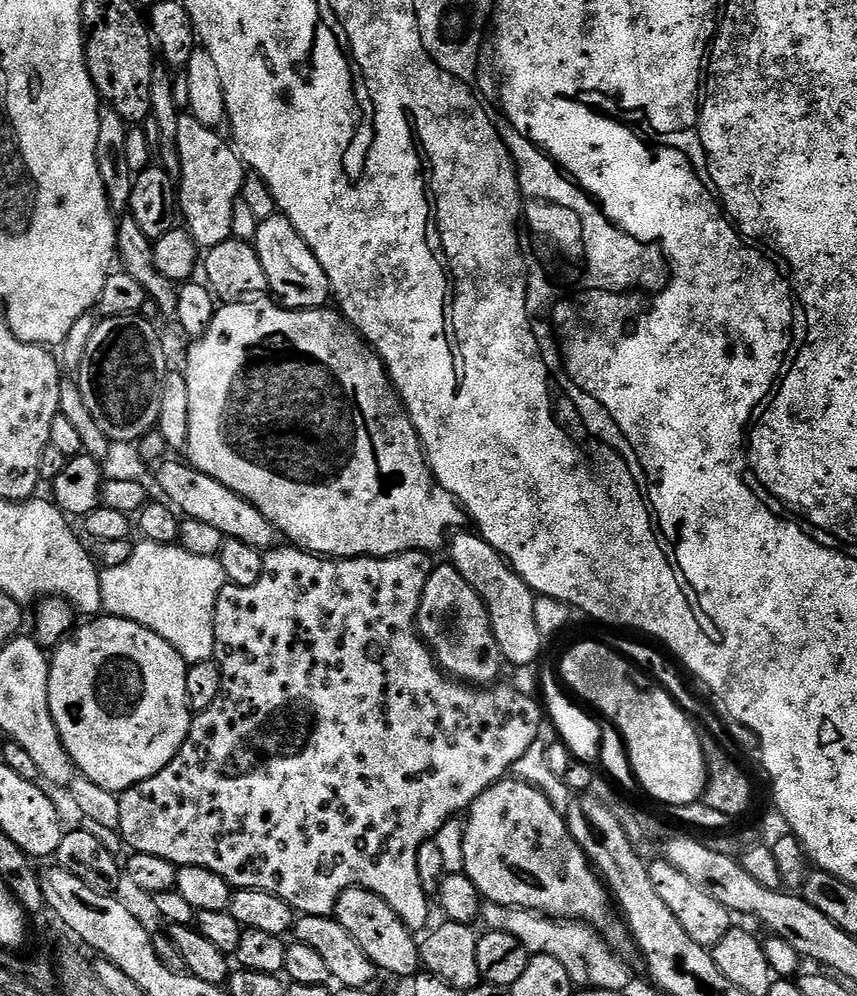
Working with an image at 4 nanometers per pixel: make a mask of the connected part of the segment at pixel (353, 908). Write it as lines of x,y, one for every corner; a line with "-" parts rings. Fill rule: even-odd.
347,888
338,898
334,919
346,926
346,930
350,930
350,938
354,938
354,942
358,942
358,946
366,950
366,954
376,963
381,973
393,972
396,976
412,978
421,971
417,937
378,894
365,888

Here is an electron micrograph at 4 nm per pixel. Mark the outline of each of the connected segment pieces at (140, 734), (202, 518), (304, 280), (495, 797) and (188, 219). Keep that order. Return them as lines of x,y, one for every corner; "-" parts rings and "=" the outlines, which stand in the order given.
104,614
99,618
89,619
84,622
80,629
78,628
69,631
68,635
56,645
50,656
48,665
50,670
50,682
48,683
50,714
58,726
58,734
62,738
73,764
76,765
77,773
88,778
90,782
94,782
95,786
100,786
102,790
119,794
146,778
154,778
154,774
158,774
158,770
166,767
186,742
188,731
194,719
194,713
188,703
188,695
186,694
186,674
190,666
182,658
182,654
178,654
178,650
174,650
174,646
170,646
170,642
166,642
166,638
154,634
138,622
130,622
117,616
=
168,458
155,469
156,480
164,491
163,499
177,513
187,518
198,518
198,522
206,522
209,526
222,530
222,534
229,540
241,540
246,546
254,546
261,550
268,550
277,543
278,533
275,526
248,500
244,500
234,490
222,486
210,474
193,471
187,463
=
275,214
261,220
254,247
262,262
262,270
266,270
268,292
285,308
323,308
329,303
332,296
330,278
326,278
322,262
318,262
314,250
310,250
302,234
294,230
290,218
=
523,778
512,779
490,785
468,809
463,871
487,903
524,908
557,920
580,921
595,928
613,949
620,950
629,943
630,933
618,918
605,881
574,842
565,813
549,802
541,788
=
191,114
181,115
178,122
178,154
182,162
178,177
178,212
200,250
233,239
234,206
241,199
246,179
244,161
235,147
216,132
219,131
215,127
198,122

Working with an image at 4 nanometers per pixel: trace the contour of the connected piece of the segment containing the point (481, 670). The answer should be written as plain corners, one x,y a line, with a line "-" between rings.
444,562
441,568
440,565
433,567
416,615
416,627
424,643
431,648
432,655
436,657
437,665
443,668
449,676
472,686
491,686
501,679
500,647
494,638
494,630
486,606
482,598
472,589
470,582
466,582
466,578
458,574
458,570
452,567
451,563

